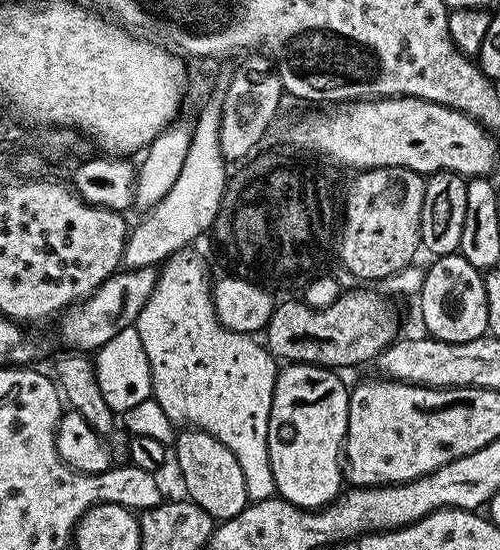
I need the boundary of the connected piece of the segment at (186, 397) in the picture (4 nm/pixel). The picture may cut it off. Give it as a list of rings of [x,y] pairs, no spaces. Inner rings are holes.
[[[197,248],[176,250],[165,259],[160,267],[155,288],[147,304],[143,304],[143,312],[139,312],[135,323],[150,362],[152,397],[156,398],[159,408],[163,408],[163,412],[167,412],[169,419],[178,427],[202,430],[205,434],[215,436],[219,444],[227,444],[227,448],[235,452],[239,468],[243,468],[250,503],[261,502],[264,498],[274,497],[277,488],[271,476],[267,432],[279,366],[273,355],[256,337],[229,330],[217,318],[205,258],[193,249]]]

